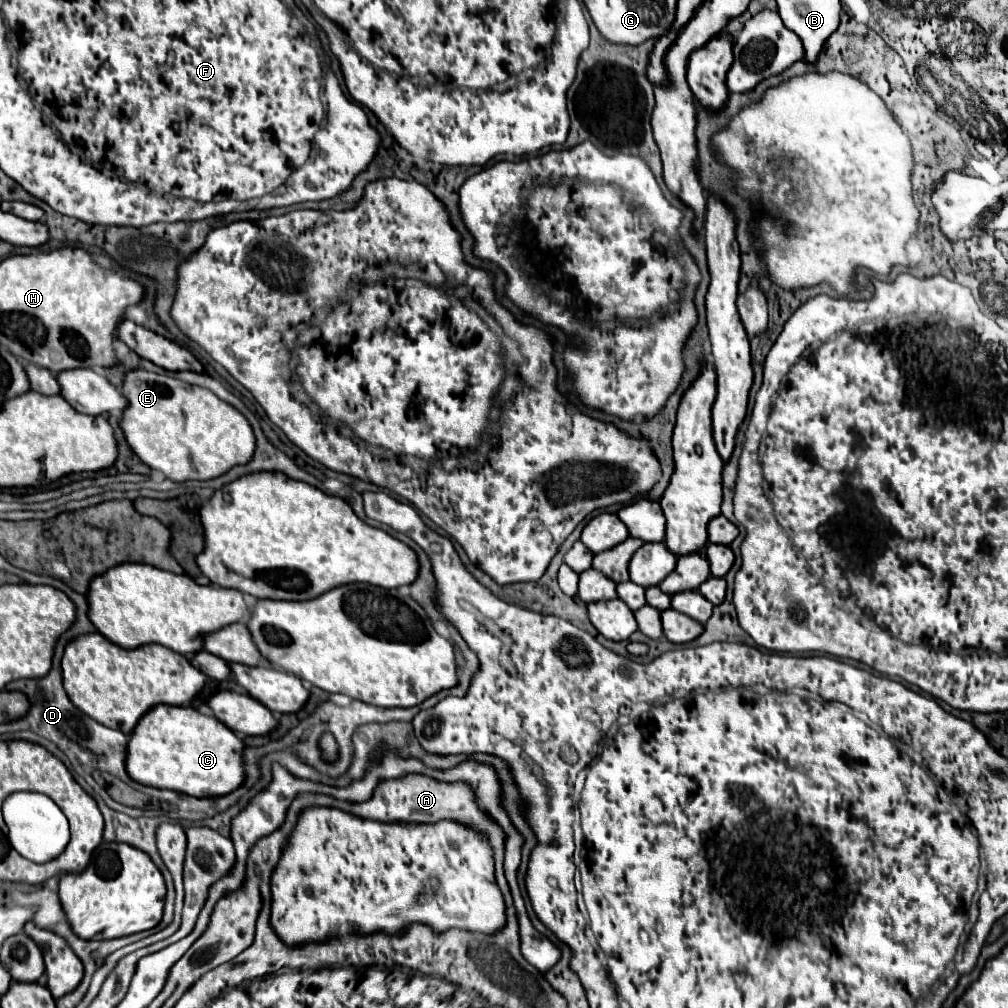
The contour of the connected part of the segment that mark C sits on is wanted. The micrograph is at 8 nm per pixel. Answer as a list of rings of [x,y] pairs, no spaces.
[[[159,704],[131,732],[125,762],[129,778],[139,784],[197,798],[223,796],[235,790],[245,778],[241,750],[241,738],[217,718],[205,716],[192,706]]]

